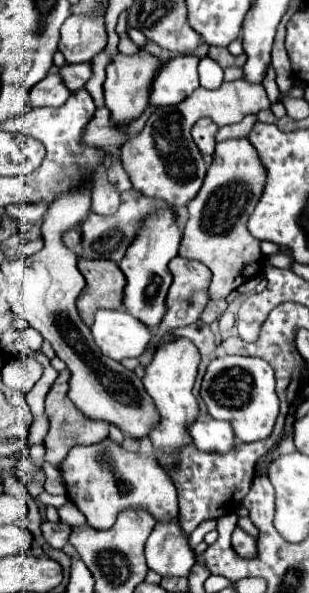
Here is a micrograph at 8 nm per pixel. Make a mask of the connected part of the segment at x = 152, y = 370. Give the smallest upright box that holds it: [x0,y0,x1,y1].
[142,337,200,471]

